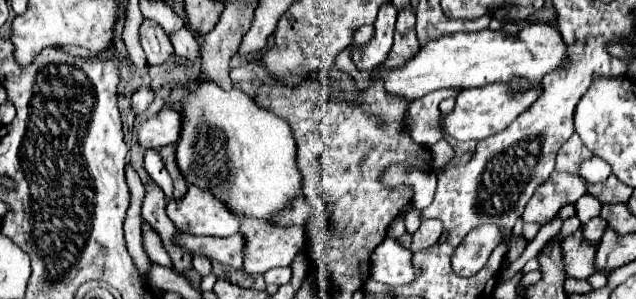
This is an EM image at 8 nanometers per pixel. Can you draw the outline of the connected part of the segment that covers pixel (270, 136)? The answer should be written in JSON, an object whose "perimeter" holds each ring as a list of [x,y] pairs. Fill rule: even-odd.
{"perimeter":[[[201,83],[195,93],[181,99],[185,117],[181,141],[177,143],[177,165],[185,179],[201,189],[209,189],[225,201],[237,215],[257,217],[269,223],[273,213],[279,213],[289,199],[301,197],[301,175],[295,165],[295,141],[289,125],[277,115],[263,111],[241,91],[223,91],[213,83]]]}

